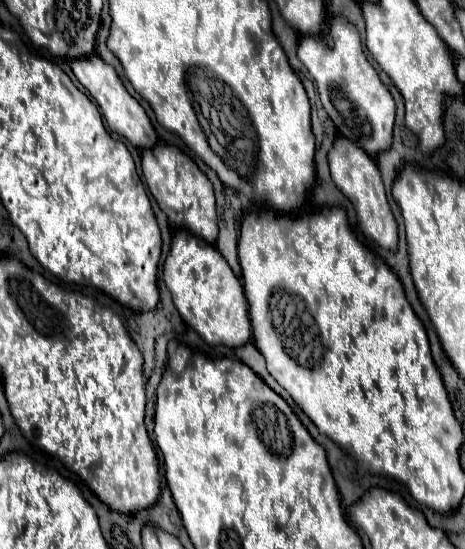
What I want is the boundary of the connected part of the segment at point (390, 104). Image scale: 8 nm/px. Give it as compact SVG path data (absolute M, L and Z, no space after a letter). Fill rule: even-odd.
M331 18L325 28L333 38L333 46L329 48L323 40L313 38L313 36L305 36L299 40L299 50L297 50L299 60L305 64L305 68L313 76L317 90L319 90L321 104L323 104L325 112L329 114L329 118L333 120L333 124L337 126L339 134L347 136L347 140L351 140L353 144L359 144L359 148L363 148L369 156L385 152L393 142L393 120L395 120L393 96L387 90L387 86L379 80L379 74L375 72L375 68L365 58L363 48L361 48L361 38L355 30L355 26L349 24L345 18Z

